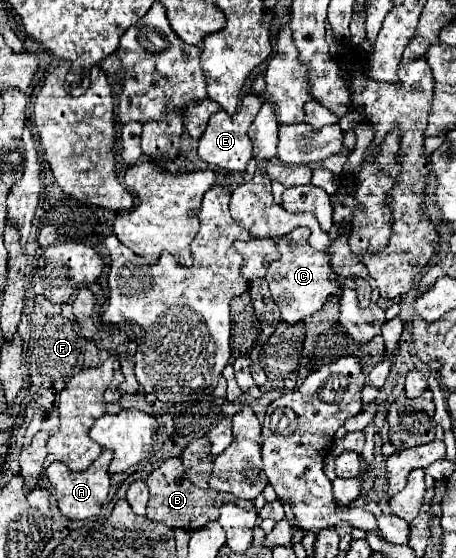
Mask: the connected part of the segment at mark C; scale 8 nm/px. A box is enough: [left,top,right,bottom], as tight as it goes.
[265,228,343,324]

